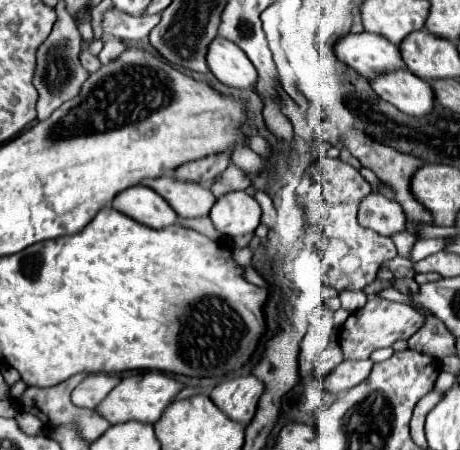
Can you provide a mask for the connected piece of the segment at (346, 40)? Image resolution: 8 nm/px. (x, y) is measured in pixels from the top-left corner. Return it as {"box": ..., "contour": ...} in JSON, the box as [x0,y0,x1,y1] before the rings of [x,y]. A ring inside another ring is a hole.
{"box":[334,34,406,80],"contour":[[[346,34],[336,42],[334,52],[344,64],[368,80],[374,80],[388,72],[406,70],[400,48],[378,34]]]}

